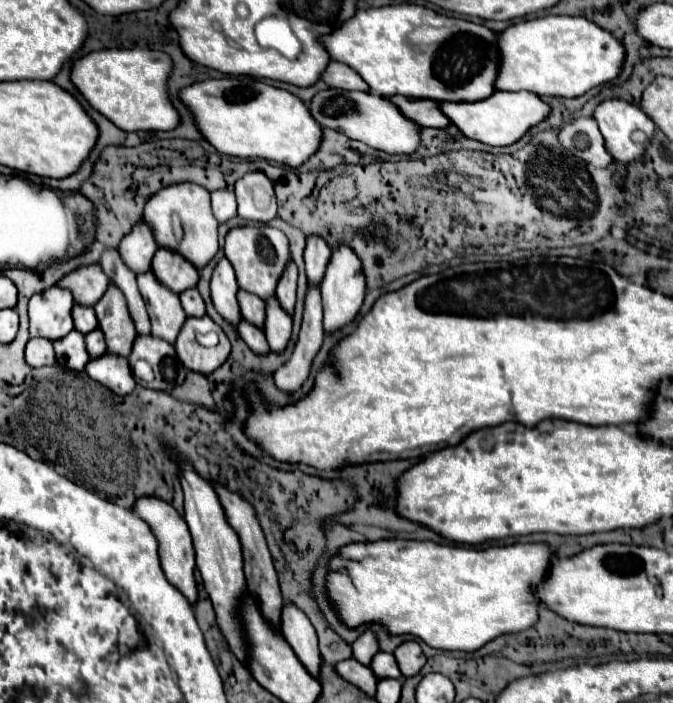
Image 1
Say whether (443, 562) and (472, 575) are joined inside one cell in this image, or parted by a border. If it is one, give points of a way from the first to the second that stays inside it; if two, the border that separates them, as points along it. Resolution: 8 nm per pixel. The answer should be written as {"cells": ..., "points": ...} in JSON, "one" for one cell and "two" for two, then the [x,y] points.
{"cells":"one","points":[[456,572]]}

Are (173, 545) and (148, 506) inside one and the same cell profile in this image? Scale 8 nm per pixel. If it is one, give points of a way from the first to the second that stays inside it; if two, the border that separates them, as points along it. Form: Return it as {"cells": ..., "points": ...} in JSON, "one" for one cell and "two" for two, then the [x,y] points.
{"cells":"one","points":[[157,527]]}

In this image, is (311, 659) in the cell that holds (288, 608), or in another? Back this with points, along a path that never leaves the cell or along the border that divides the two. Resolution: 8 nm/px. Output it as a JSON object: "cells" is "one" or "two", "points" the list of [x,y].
{"cells":"one","points":[[302,634]]}

